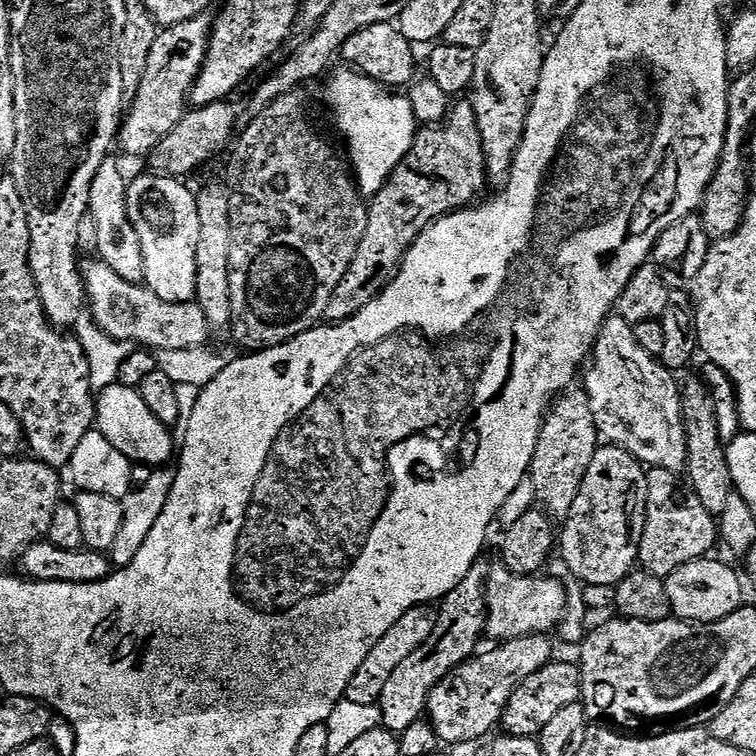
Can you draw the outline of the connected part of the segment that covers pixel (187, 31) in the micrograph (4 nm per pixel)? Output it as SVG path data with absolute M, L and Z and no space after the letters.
M201 14L186 22L176 23L161 29L151 46L144 65L144 72L140 78L135 94L132 98L132 110L125 115L117 132L118 148L130 156L147 157L166 133L173 129L181 121L186 111L186 99L191 91L191 86L200 73L208 52L208 37L211 35L215 17L209 14Z

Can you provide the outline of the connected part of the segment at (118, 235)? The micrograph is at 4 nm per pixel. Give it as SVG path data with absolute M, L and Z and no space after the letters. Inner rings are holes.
M109 158L102 162L98 174L92 183L88 210L94 218L94 230L96 231L95 251L100 251L99 259L118 278L122 278L131 284L144 284L144 263L142 262L142 246L138 242L138 234L128 217L128 184L120 173L120 168Z

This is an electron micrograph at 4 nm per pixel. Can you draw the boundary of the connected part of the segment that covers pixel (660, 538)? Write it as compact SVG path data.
M649 467L646 482L646 518L640 539L639 567L661 578L674 574L682 566L703 560L712 547L718 544L718 520L704 508L689 502L684 504L680 488L676 485L677 473L665 468Z

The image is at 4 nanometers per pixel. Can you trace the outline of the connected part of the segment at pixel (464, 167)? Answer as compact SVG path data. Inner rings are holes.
M464 98L456 103L451 105L448 118L443 124L424 126L417 131L406 158L402 158L400 165L392 171L392 176L384 185L384 189L377 196L371 197L368 204L366 234L362 234L362 242L354 254L354 262L350 262L350 270L346 270L346 278L338 282L338 290L334 290L330 306L326 306L325 321L349 320L359 314L371 300L375 300L392 283L396 273L400 271L400 265L403 264L408 249L430 225L444 216L449 216L451 212L467 209L475 201L472 199L486 188L482 140L478 134L471 99Z

